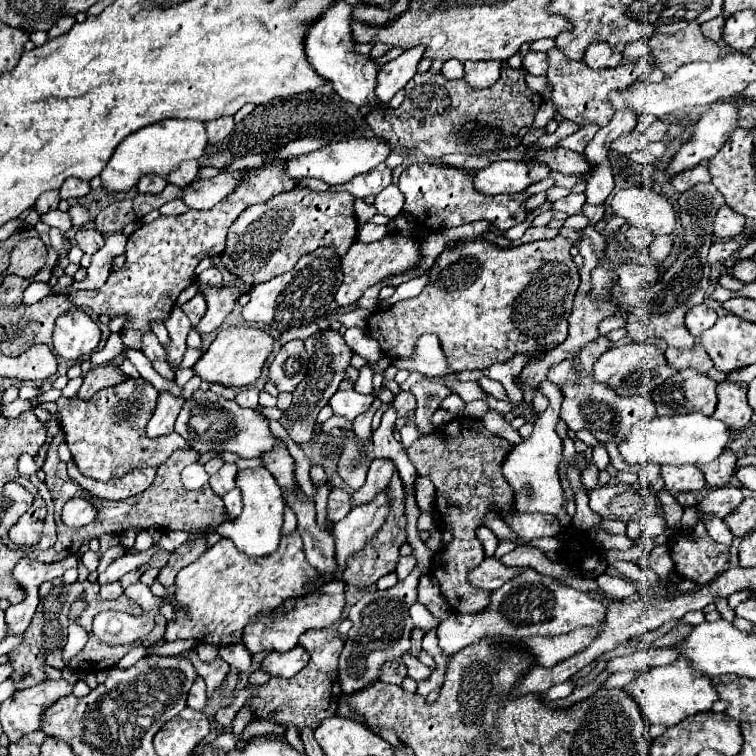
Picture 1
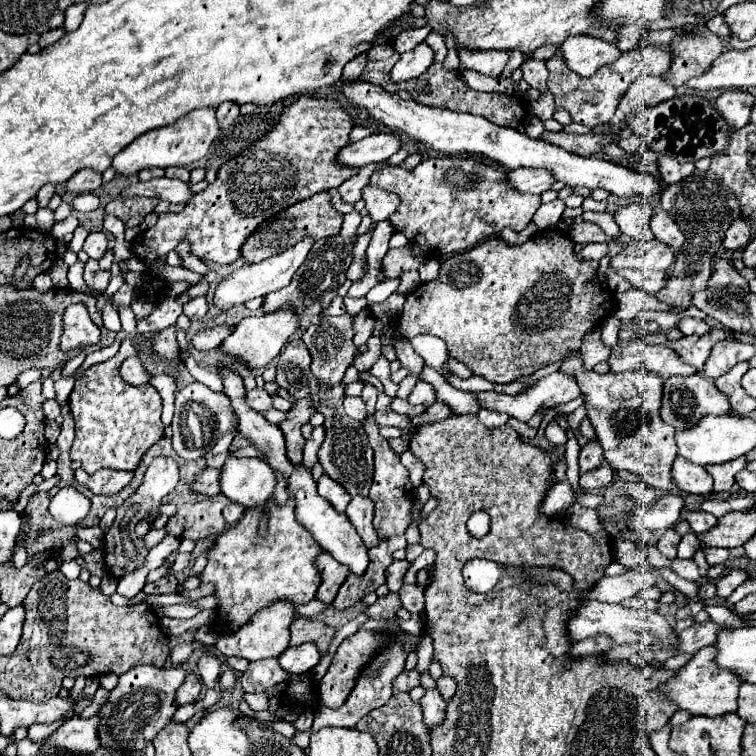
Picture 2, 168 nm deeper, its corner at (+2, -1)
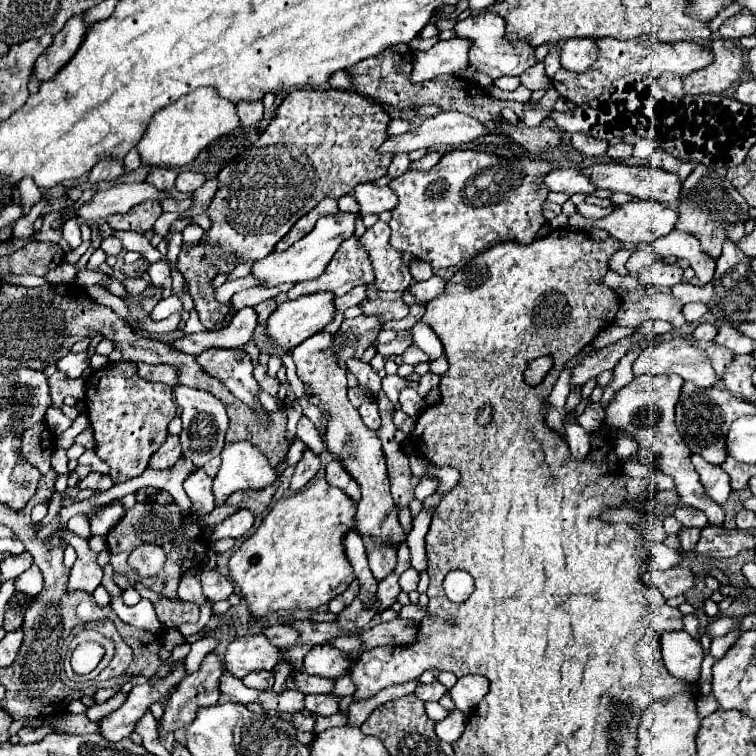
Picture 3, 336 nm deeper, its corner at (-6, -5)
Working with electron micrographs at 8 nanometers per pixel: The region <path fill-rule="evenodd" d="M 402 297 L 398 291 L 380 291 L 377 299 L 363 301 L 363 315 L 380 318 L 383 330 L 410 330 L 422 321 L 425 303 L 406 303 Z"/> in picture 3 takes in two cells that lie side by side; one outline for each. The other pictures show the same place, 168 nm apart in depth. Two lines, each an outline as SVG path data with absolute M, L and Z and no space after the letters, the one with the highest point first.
M380 291L377 299L363 301L363 315L377 316L382 323L388 320L401 320L409 314L410 303L403 300L403 293L398 291Z
M412 303L409 308L409 314L401 320L388 320L382 323L383 330L394 330L395 332L412 329L417 322L422 321L423 314L425 314L425 303Z

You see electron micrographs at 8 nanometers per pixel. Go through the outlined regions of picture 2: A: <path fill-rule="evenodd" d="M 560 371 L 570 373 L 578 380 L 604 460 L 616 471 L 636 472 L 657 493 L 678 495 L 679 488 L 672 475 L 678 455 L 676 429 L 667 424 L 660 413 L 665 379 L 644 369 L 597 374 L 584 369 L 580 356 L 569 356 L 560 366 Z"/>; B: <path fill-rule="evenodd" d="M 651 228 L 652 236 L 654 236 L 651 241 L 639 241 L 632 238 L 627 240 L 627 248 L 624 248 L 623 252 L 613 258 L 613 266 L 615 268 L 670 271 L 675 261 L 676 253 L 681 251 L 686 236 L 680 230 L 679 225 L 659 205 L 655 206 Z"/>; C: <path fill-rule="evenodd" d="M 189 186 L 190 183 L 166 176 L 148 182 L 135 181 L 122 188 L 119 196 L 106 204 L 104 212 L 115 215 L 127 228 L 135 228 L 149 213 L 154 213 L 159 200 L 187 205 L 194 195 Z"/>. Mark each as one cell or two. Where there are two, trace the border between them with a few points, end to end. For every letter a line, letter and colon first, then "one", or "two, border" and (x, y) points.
A: one
B: two, border (654, 239), (662, 241), (675, 253)
C: two, border (119, 196), (141, 195), (155, 197), (158, 200)

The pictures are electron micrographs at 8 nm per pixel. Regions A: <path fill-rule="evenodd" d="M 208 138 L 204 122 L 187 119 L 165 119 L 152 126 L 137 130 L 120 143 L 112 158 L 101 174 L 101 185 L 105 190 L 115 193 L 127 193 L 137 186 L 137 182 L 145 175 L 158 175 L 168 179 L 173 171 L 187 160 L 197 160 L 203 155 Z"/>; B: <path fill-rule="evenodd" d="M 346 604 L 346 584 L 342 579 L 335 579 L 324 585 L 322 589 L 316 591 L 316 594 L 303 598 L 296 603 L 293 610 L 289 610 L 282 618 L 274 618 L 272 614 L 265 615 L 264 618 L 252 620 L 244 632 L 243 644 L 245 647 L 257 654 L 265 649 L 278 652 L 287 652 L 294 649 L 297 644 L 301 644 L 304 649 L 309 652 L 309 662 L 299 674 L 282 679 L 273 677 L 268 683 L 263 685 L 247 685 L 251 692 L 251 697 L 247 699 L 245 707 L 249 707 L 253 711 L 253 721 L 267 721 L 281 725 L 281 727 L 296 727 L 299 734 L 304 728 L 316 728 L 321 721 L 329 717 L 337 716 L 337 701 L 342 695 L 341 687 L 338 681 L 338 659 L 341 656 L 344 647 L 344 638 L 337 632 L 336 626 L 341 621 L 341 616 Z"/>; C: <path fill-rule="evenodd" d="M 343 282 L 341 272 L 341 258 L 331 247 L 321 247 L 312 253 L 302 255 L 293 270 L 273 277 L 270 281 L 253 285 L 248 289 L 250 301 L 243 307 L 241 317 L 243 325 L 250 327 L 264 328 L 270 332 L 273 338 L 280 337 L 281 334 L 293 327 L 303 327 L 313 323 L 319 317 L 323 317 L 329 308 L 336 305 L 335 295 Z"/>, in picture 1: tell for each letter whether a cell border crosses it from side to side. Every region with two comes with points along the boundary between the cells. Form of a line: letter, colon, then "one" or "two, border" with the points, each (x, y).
A: one
B: two, border (335, 627), (307, 630), (298, 639), (299, 643)
C: one

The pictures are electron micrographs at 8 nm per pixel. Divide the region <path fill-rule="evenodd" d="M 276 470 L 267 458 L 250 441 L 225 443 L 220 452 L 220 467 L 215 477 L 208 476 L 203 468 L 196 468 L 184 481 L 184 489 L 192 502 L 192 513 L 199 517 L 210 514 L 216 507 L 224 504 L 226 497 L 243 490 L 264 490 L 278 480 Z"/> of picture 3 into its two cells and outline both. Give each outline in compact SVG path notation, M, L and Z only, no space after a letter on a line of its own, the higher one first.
M252 442L225 443L220 452L219 470L213 479L216 507L235 492L272 486L278 480L275 471Z
M201 467L194 469L184 481L185 492L192 502L192 513L199 517L210 514L216 508L213 479Z

